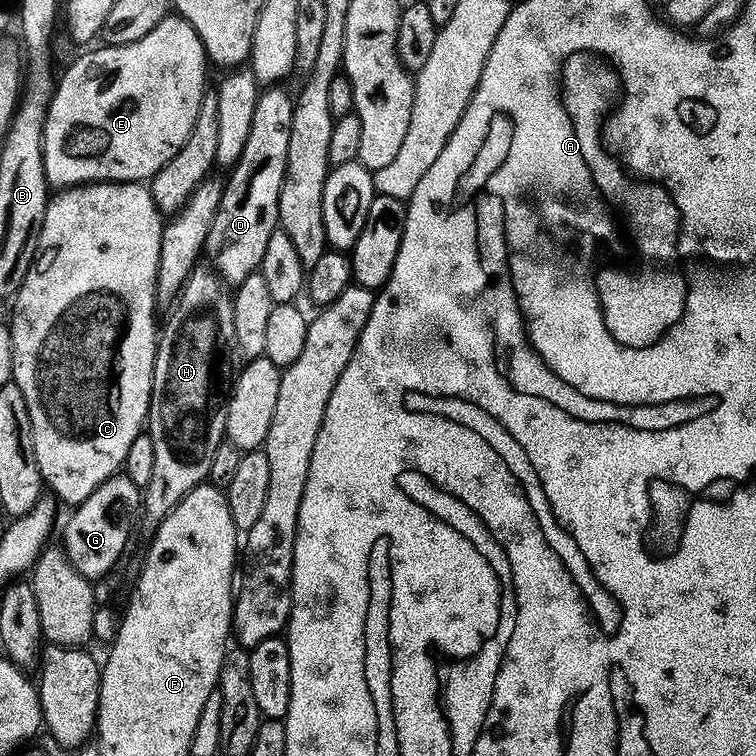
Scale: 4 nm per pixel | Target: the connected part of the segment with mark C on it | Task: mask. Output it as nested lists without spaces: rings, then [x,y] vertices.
[[[140,182],[134,184],[81,184],[74,188],[66,188],[57,191],[55,195],[49,199],[48,209],[44,215],[44,225],[40,231],[36,258],[32,261],[30,270],[24,279],[24,284],[17,290],[14,297],[14,303],[16,303],[16,305],[12,308],[12,321],[10,321],[12,337],[14,338],[15,364],[14,370],[12,371],[12,379],[22,390],[22,398],[26,398],[26,410],[30,414],[34,454],[36,455],[36,461],[38,462],[40,478],[44,481],[47,491],[51,493],[61,505],[70,504],[70,506],[77,506],[86,502],[92,497],[94,490],[98,490],[98,486],[102,486],[107,480],[109,480],[109,478],[111,478],[111,476],[117,475],[117,473],[127,465],[128,456],[132,453],[132,448],[136,445],[136,439],[141,436],[142,429],[145,427],[148,418],[148,407],[152,401],[152,379],[154,378],[154,368],[156,366],[156,346],[158,343],[158,324],[156,328],[156,312],[158,313],[158,305],[156,302],[156,279],[158,278],[160,251],[162,250],[162,238],[165,227],[165,217],[162,215],[159,206],[154,202],[151,191]]]

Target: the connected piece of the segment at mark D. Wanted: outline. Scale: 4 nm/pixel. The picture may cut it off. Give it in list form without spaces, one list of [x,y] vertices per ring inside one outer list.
[[[268,86],[261,91],[246,146],[236,159],[220,209],[210,226],[207,251],[216,255],[215,271],[232,286],[240,285],[263,265],[266,246],[270,246],[270,238],[278,231],[280,195],[288,169],[288,154],[292,151],[292,123],[296,109],[293,93],[280,87],[284,86]]]

